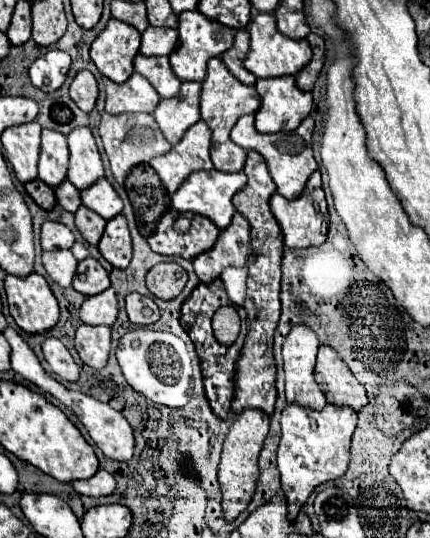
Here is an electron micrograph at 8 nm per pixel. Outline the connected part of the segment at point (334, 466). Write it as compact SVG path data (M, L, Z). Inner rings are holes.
M288 403L282 411L282 437L278 447L278 471L282 491L288 501L288 519L294 521L316 485L338 479L346 473L350 461L350 437L356 429L356 411L352 407L326 405L322 411Z

